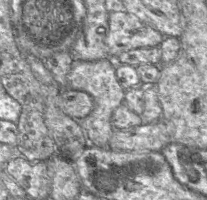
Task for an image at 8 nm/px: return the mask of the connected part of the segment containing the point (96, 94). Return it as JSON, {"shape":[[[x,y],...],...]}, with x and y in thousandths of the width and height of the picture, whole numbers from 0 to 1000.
{"shape":[[[541,280],[459,305],[357,300],[324,370],[324,435],[425,465],[449,490],[449,545],[382,620],[430,725],[459,735],[517,735],[551,655],[536,625],[546,555],[599,515],[599,440],[570,410],[556,375],[556,310]]]}

